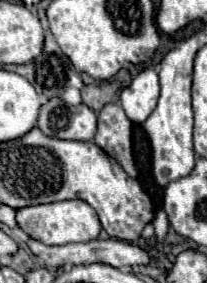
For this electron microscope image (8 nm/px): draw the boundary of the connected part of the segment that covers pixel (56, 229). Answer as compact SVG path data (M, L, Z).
M73 199L73 201L59 201L59 203L49 203L49 205L35 205L35 207L23 207L17 209L17 225L21 231L25 231L31 239L37 239L45 245L67 245L67 243L85 243L91 239L97 239L99 231L101 231L101 223L97 221L97 213L95 209L81 201L81 199Z

